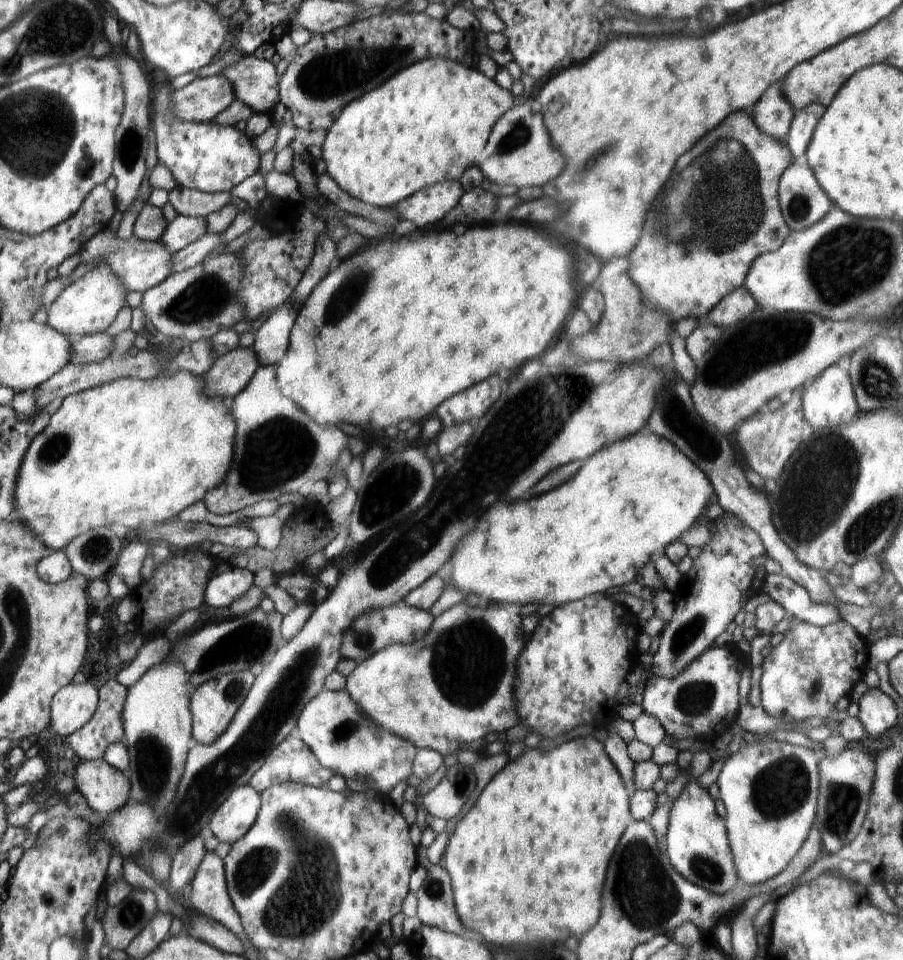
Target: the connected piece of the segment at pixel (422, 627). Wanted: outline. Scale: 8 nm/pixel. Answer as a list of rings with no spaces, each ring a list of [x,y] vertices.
[[[405,598],[395,605],[371,610],[370,613],[360,617],[352,629],[349,629],[345,635],[344,646],[341,647],[341,654],[359,663],[374,656],[380,649],[386,649],[388,645],[400,643],[412,645],[416,641],[420,642],[431,630],[434,619],[429,611],[408,606]]]

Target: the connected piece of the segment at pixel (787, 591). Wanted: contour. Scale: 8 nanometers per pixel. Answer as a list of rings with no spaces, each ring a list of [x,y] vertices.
[[[764,573],[761,577],[761,591],[768,594],[788,614],[798,621],[823,627],[834,621],[842,621],[837,609],[830,605],[819,605],[812,602],[810,593],[782,574]]]

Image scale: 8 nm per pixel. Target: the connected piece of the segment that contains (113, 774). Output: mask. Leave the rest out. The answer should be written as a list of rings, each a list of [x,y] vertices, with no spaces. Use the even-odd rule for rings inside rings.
[[[103,758],[79,762],[74,777],[77,791],[98,817],[115,813],[131,800],[130,778]]]

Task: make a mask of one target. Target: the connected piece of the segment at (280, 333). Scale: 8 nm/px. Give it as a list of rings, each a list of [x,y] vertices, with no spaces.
[[[291,300],[279,306],[255,332],[252,348],[258,356],[260,365],[276,366],[285,357],[289,334],[295,323],[300,306]]]

